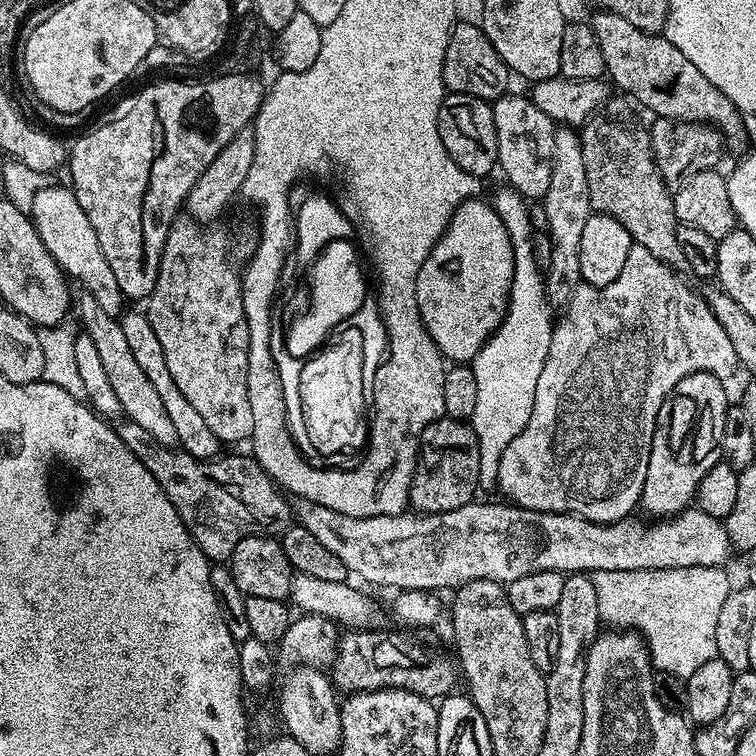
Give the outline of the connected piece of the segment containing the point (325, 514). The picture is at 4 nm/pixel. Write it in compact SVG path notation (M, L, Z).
M297 499L294 504L294 516L301 526L310 530L310 534L314 534L314 538L318 538L318 542L322 542L322 546L327 546L348 567L348 571L353 577L361 576L366 583L377 584L380 588L427 592L429 594L440 590L436 588L455 590L466 582L474 582L475 580L497 580L500 584L507 586L513 584L518 578L526 578L526 574L538 574L542 570L554 570L565 574L591 574L598 570L642 570L643 568L681 568L682 566L721 567L727 565L728 555L733 555L734 552L728 532L724 529L723 519L706 514L699 506L689 506L684 511L677 512L671 518L656 518L648 522L652 524L643 524L642 521L636 520L637 518L615 520L612 524L599 524L581 516L572 516L569 512L539 512L529 508L519 508L517 504L507 502L499 502L500 504L480 503L473 502L466 506L458 506L458 510L450 510L449 512L417 514L415 511L405 510L382 516L351 516L345 512L330 510L330 506L322 506L309 500Z

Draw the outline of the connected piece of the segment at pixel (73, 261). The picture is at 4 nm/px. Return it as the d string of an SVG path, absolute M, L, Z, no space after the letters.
M45 186L42 190L38 190L38 194L34 196L30 215L43 245L53 255L58 266L73 281L76 279L81 284L79 287L83 291L91 292L94 302L98 302L98 306L102 306L102 310L106 310L106 314L119 317L125 311L126 297L122 294L122 290L118 290L118 281L114 279L114 273L110 271L110 266L106 262L106 254L102 254L102 246L98 246L98 234L94 234L94 226L90 226L90 218L86 218L86 210L82 210L82 206L78 206L78 198L72 192L71 187Z

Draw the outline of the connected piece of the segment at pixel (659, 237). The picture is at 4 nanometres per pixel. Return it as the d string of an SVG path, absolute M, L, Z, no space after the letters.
M604 114L593 115L578 132L593 209L616 216L630 230L635 243L650 250L663 264L679 269L684 264L684 255L682 246L678 246L673 193L656 165L649 129L639 128L628 120L600 115Z

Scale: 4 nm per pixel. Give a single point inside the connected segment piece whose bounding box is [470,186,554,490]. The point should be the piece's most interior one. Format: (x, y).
(507, 369)

